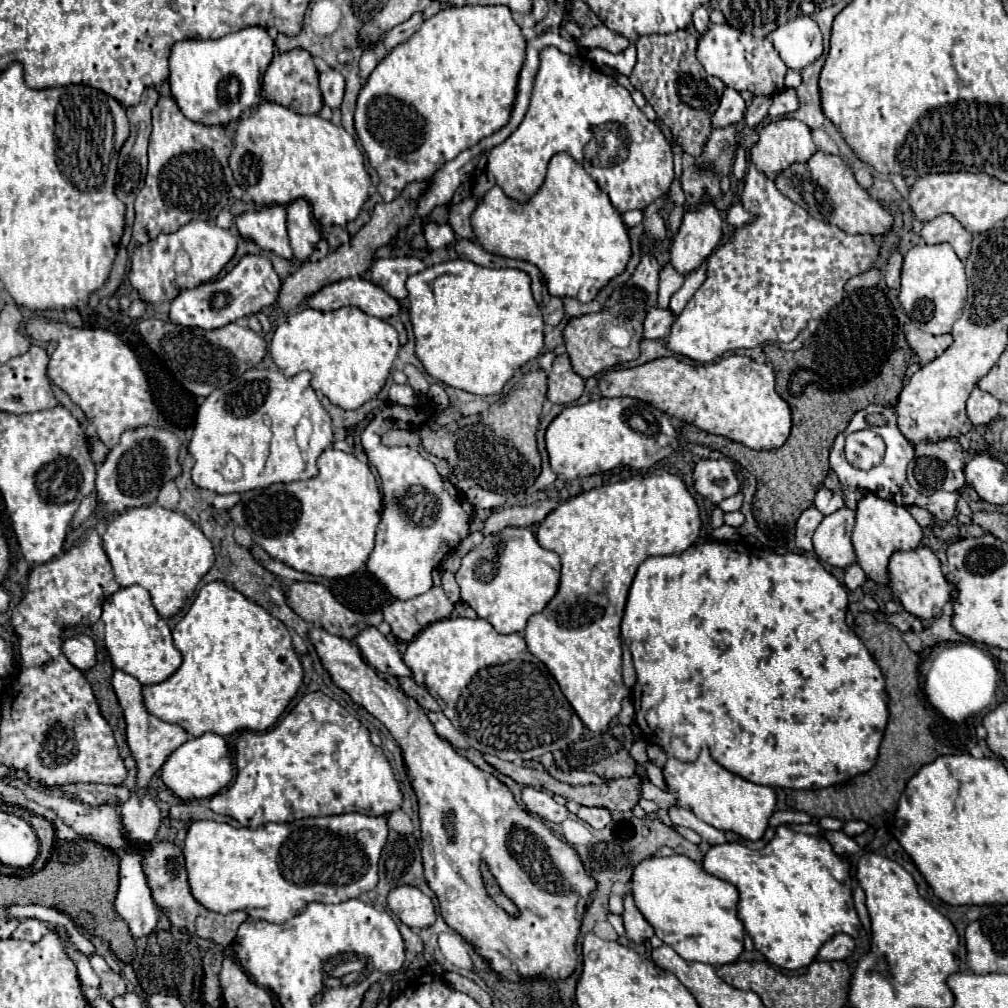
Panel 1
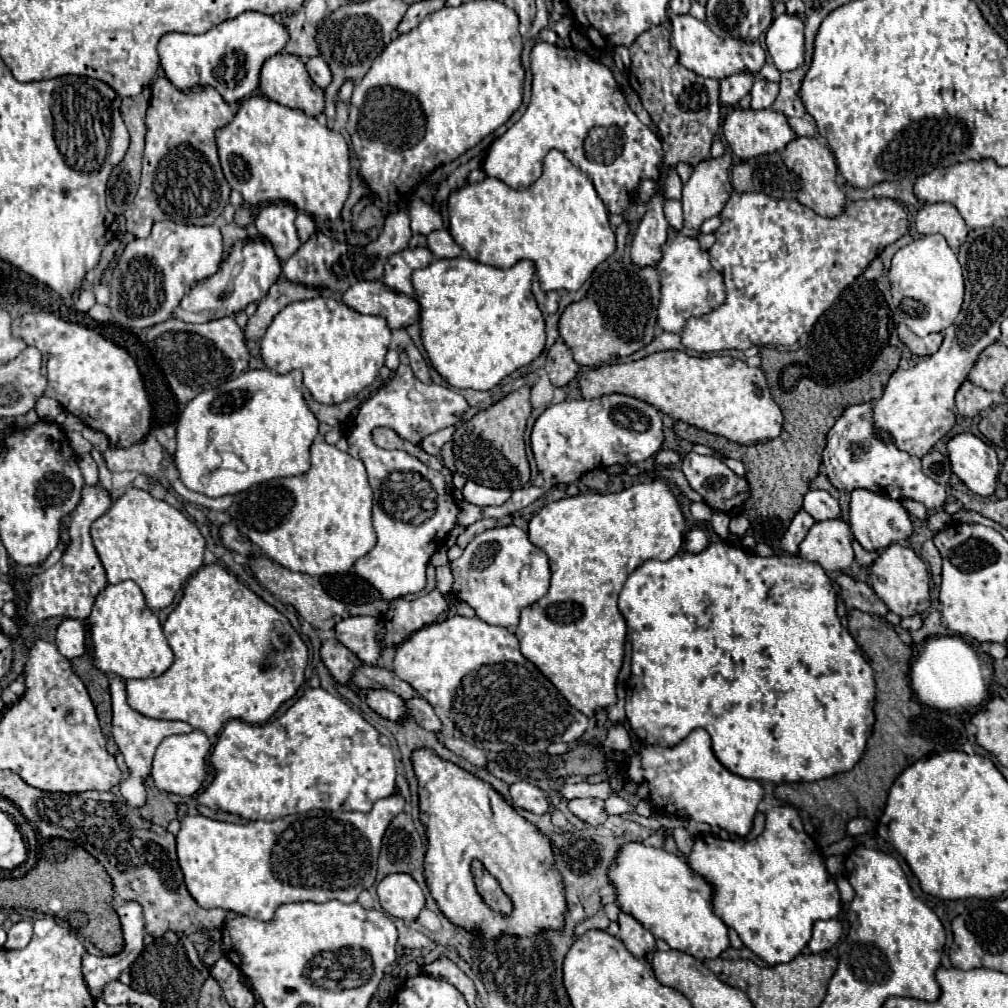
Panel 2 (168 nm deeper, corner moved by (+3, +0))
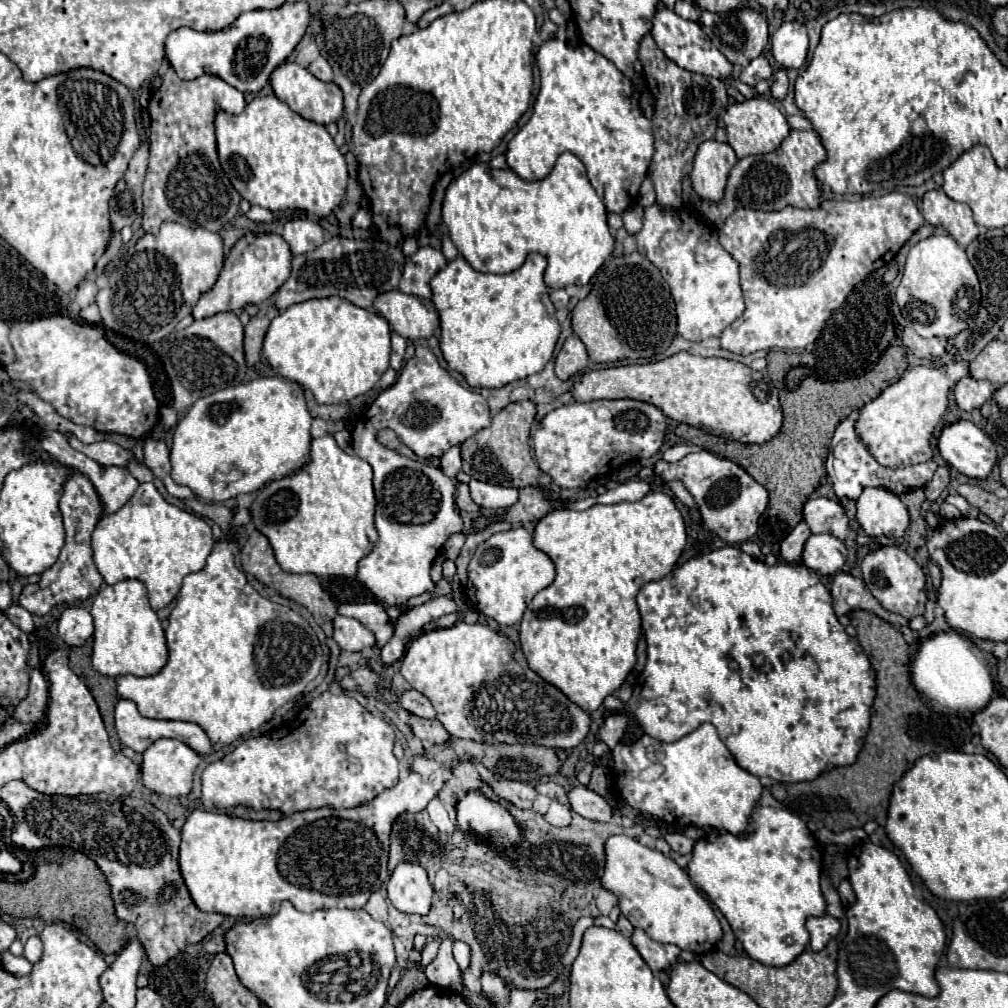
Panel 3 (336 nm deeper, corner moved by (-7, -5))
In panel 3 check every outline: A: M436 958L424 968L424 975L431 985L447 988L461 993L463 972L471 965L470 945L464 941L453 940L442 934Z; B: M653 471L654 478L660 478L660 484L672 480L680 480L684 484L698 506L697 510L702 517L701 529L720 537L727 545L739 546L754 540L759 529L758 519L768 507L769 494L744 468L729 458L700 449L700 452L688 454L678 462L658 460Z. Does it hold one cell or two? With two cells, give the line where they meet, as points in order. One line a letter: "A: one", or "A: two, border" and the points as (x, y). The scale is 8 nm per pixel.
A: two, border (454, 940), (452, 942), (452, 954), (461, 973)
B: one

